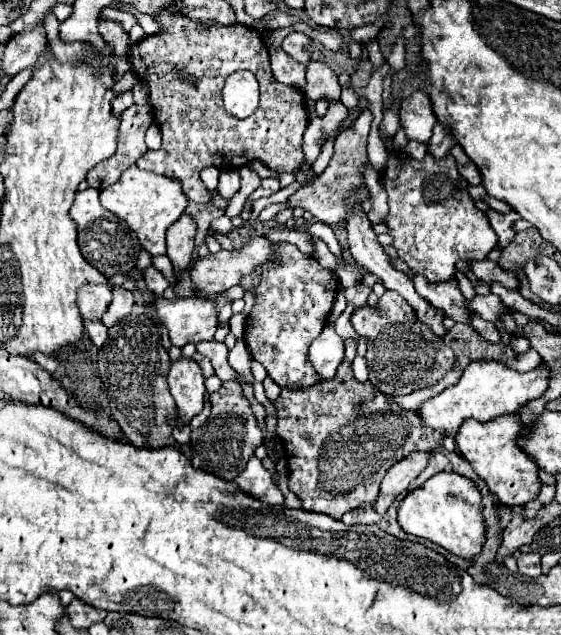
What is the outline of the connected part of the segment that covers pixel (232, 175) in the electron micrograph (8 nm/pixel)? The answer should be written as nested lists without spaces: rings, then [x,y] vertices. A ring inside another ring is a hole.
[[[236,169],[222,170],[219,175],[217,190],[225,200],[231,200],[240,189],[240,176]]]

